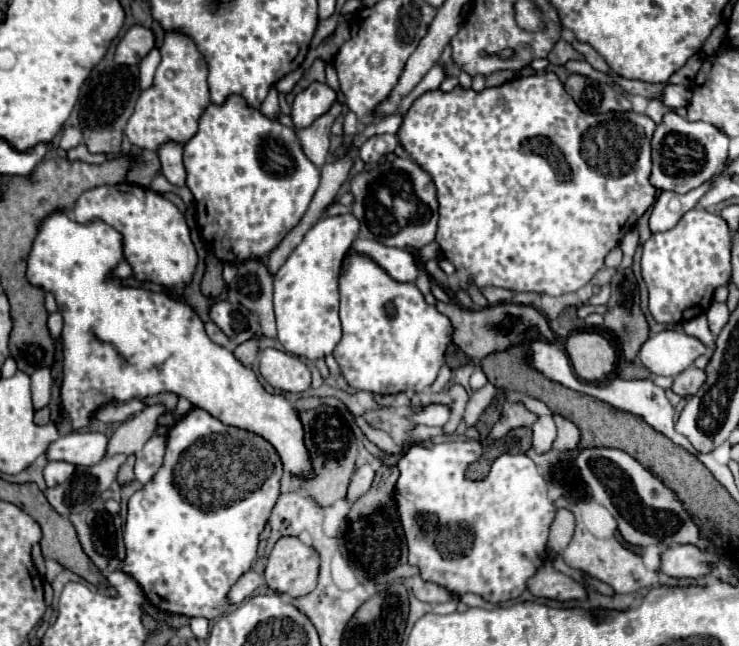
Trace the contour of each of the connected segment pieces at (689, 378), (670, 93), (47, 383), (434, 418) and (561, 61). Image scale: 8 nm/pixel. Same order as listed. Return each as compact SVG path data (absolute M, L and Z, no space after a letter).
M689 367L675 377L671 391L677 393L679 397L691 397L699 391L699 387L703 383L705 383L705 371L697 369L697 367Z
M667 85L663 91L663 103L671 109L685 107L689 103L689 97L691 97L691 91L683 85Z
M37 369L31 375L31 391L33 391L33 409L35 411L49 405L49 401L51 401L51 385L53 385L53 379L51 379L49 369Z
M429 405L421 413L411 415L411 419L417 421L417 423L423 423L423 425L443 427L447 423L447 419L449 419L449 409L445 405Z
M559 39L557 45L553 47L553 51L549 53L549 63L555 63L555 65L565 65L569 59L583 59L581 53L577 53L571 43L567 43L565 39Z

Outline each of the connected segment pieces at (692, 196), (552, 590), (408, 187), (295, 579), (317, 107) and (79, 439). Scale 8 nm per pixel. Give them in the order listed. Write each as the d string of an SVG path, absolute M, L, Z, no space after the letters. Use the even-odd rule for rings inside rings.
M713 179L711 181L705 181L705 185L685 193L685 195L679 195L679 193L671 193L671 191L663 191L655 205L653 205L653 211L651 211L651 217L649 217L649 229L651 233L663 233L663 231L669 231L677 225L677 221L693 207L697 207L699 199L711 189L713 185Z
M547 561L535 577L529 579L529 591L537 597L547 597L547 599L559 599L559 601L569 601L569 599L583 599L585 589L581 583L573 581L571 577L559 573L553 569L551 561Z
M389 157L371 171L359 173L351 181L355 195L353 215L361 223L359 235L397 249L419 249L435 239L437 231L437 197L431 177L409 157Z
M281 537L269 553L265 581L269 589L299 597L317 585L319 553L297 537Z
M311 83L305 91L301 91L291 105L291 121L295 129L309 127L319 115L329 111L335 101L335 91L325 83Z
M99 431L67 433L49 445L47 457L51 461L67 461L73 465L89 467L89 465L97 465L97 461L105 457L107 445L109 445L109 437Z

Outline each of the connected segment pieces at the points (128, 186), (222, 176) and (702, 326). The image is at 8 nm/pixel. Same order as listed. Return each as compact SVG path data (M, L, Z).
M133 183L103 185L85 191L77 199L73 219L77 223L91 223L99 219L117 229L123 235L123 257L131 265L133 277L137 281L163 285L173 297L183 297L183 291L191 283L197 267L197 253L183 213L169 199L149 187L139 187Z
M229 97L225 105L207 105L199 117L197 133L183 147L183 165L187 171L187 187L195 197L201 235L223 263L261 261L263 255L269 255L301 221L321 179L319 167L305 157L297 141L297 131L263 115L259 109L249 109L241 97Z
M705 315L685 321L685 323L683 323L683 331L685 331L687 335L697 337L697 339L699 339L699 341L703 341L707 347L713 347L713 345L715 345L715 337L709 333L707 317L705 317Z

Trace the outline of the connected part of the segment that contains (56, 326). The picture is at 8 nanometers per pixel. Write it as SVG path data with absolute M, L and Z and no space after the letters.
M55 311L55 313L51 313L49 315L49 331L51 331L51 337L53 339L57 339L59 337L59 333L61 333L61 329L63 329L63 319L61 319L61 313L59 311Z

